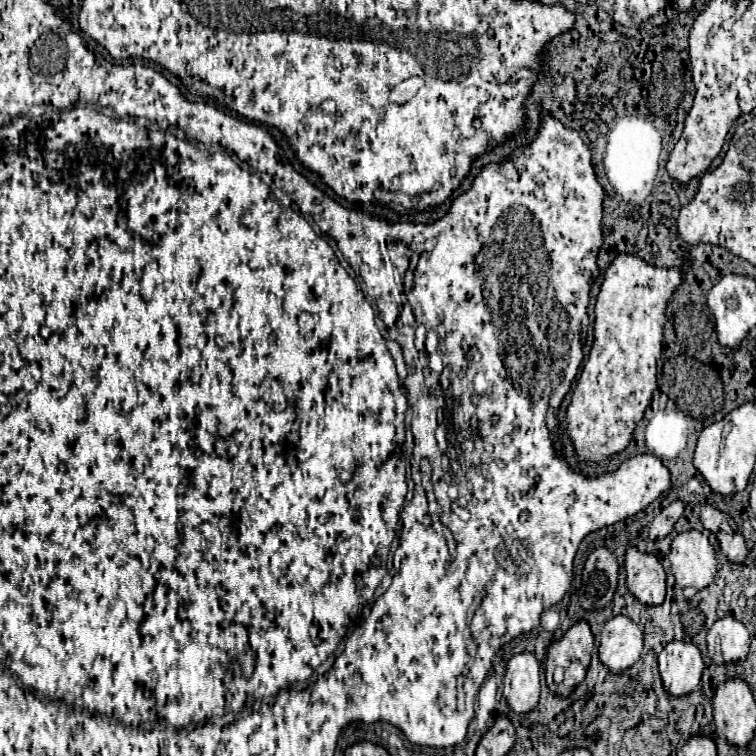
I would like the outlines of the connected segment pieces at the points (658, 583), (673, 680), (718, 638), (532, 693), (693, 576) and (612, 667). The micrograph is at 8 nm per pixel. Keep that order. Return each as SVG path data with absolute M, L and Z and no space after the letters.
M628 548L624 566L630 594L634 594L640 604L660 606L666 596L666 574L658 558Z
M670 642L658 656L664 690L672 696L686 696L698 690L704 660L692 642Z
M728 616L718 620L708 632L708 656L714 664L742 662L750 650L750 632L742 622Z
M522 652L510 658L504 676L504 696L516 714L528 714L540 698L540 664L534 654Z
M690 530L674 538L670 550L670 564L676 586L680 588L702 590L712 584L716 576L714 548L710 546L708 538L698 530Z
M614 616L602 628L600 662L614 674L628 670L642 656L642 630L628 616Z

